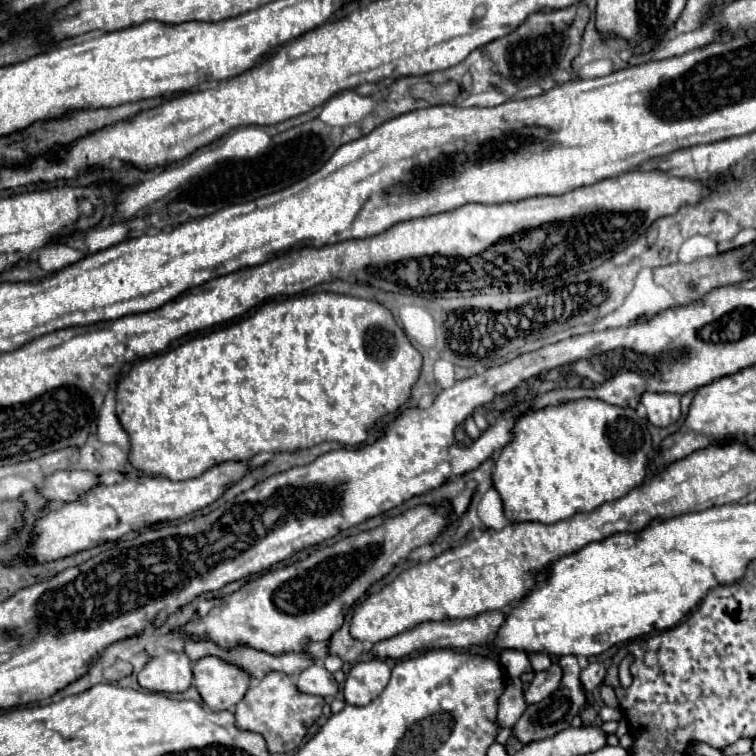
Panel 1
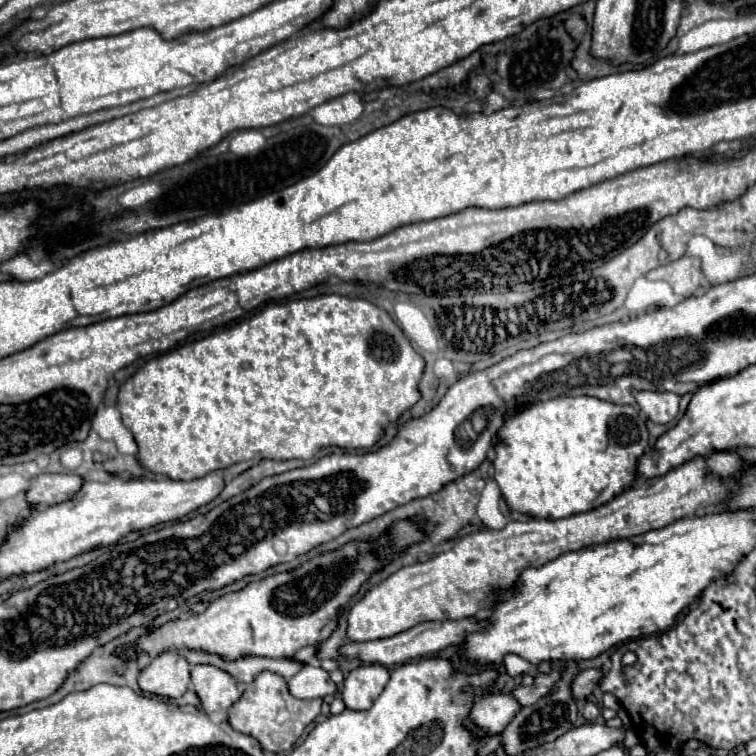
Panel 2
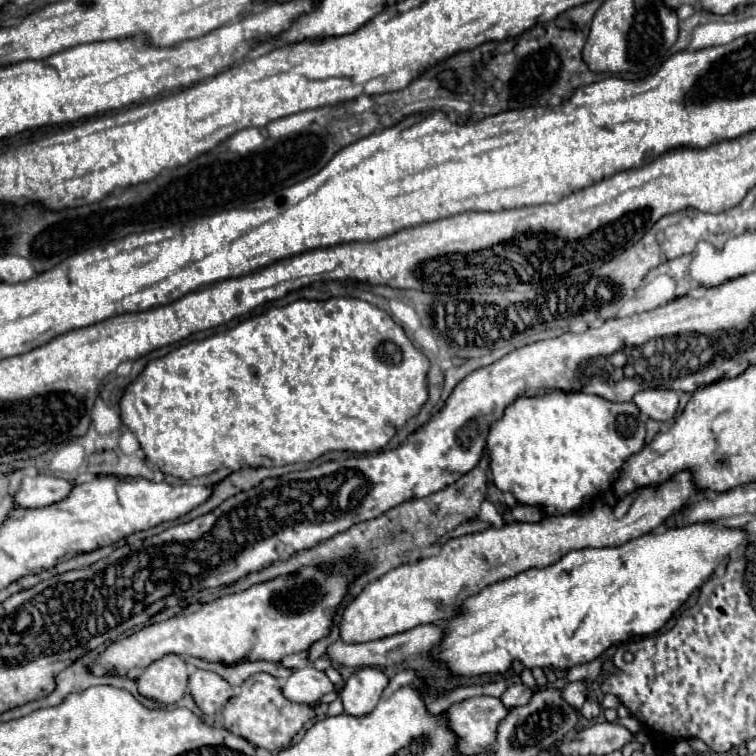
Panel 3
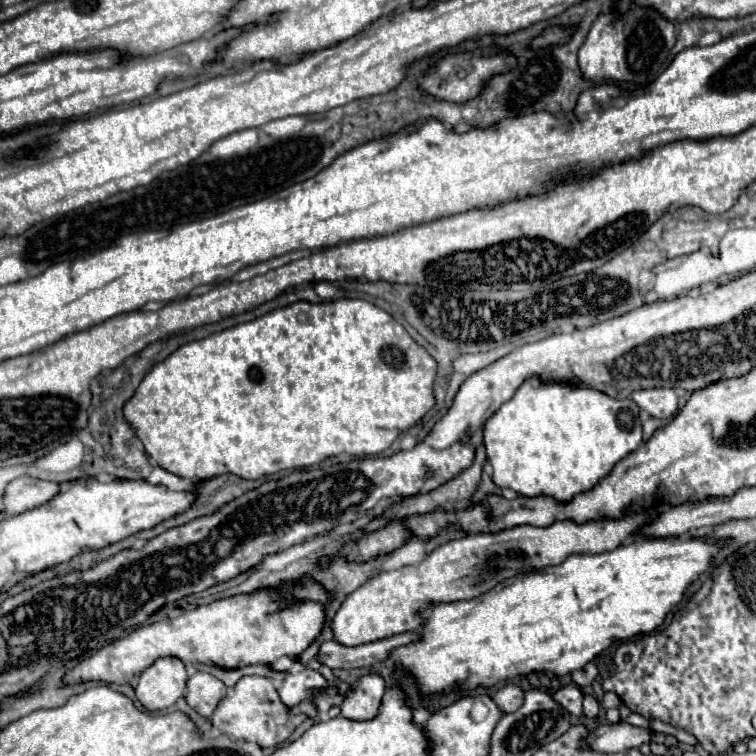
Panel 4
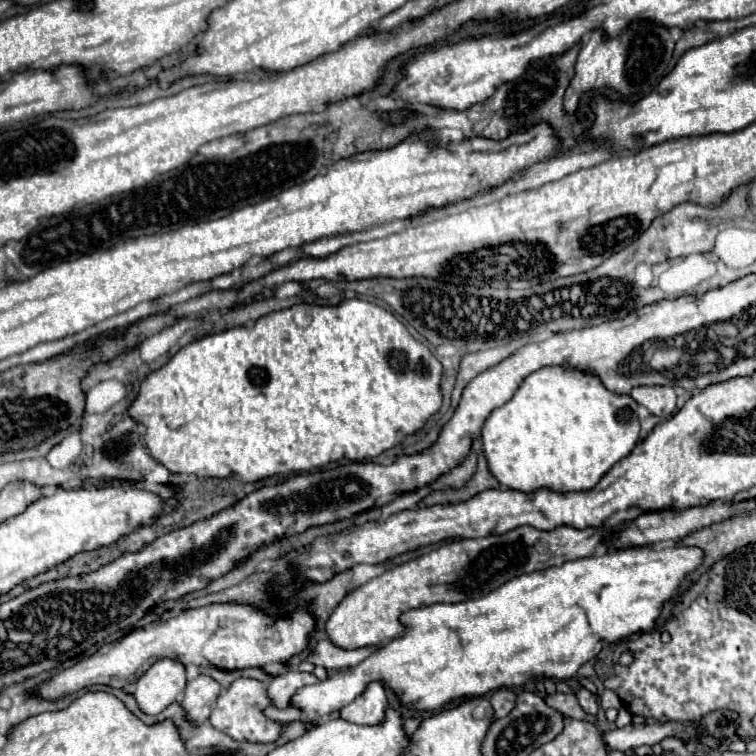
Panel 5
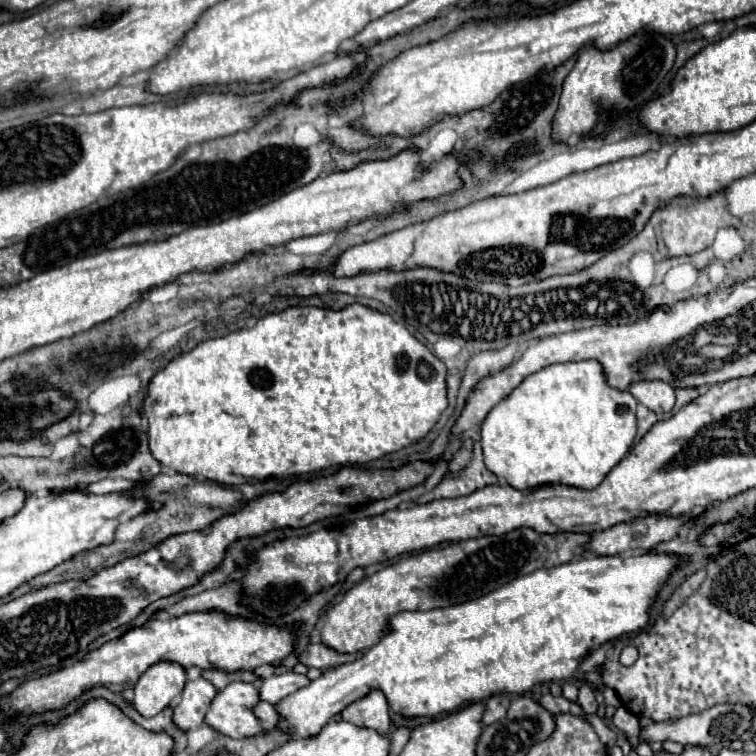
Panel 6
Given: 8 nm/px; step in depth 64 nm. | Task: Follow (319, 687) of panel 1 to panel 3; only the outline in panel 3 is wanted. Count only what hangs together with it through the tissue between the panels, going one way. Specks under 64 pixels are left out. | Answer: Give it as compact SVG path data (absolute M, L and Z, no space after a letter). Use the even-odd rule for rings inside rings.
M314 666L296 670L284 684L284 696L292 702L318 702L328 692L334 692L334 684Z

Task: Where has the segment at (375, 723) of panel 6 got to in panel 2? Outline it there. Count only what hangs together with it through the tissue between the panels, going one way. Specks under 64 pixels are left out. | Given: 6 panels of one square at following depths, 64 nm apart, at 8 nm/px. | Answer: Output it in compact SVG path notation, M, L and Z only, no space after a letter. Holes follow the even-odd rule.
M362 664L354 668L344 680L342 700L346 692L346 700L344 700L346 708L368 710L384 690L384 686L388 684L388 678L390 672L382 664Z

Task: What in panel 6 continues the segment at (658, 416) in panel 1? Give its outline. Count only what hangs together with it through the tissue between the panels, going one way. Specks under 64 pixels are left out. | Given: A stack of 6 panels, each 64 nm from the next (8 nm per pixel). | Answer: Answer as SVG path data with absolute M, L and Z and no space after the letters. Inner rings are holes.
M652 380L652 382L636 382L630 386L630 394L644 404L648 410L652 410L658 416L668 414L674 408L676 396L674 396L674 388L666 382L660 380Z

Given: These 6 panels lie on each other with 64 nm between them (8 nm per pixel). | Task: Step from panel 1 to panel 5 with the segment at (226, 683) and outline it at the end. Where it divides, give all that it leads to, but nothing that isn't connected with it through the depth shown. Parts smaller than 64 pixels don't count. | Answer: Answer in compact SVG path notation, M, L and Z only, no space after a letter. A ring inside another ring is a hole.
M200 674L194 680L190 680L186 684L186 692L182 698L182 706L188 712L188 718L198 726L204 724L216 704L220 690L222 686L212 676Z

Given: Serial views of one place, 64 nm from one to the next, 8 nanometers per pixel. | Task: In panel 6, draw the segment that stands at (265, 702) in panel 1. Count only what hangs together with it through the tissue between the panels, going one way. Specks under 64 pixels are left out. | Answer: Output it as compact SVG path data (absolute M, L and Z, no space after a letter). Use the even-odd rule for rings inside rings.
M232 682L216 694L206 714L206 724L230 738L252 738L264 736L254 708L260 704L258 688L250 682Z

